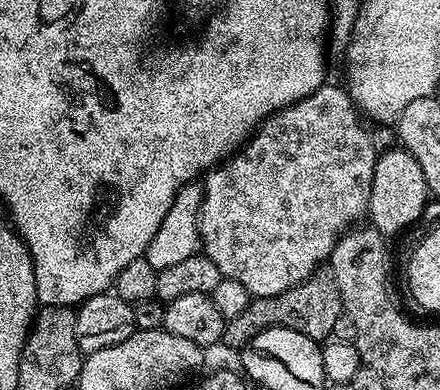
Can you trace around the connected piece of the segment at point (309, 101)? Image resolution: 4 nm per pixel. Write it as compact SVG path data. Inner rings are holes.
M325 85L314 93L310 93L310 97L302 97L302 101L268 116L239 151L229 155L219 167L212 168L203 176L204 200L200 206L198 220L200 245L203 255L210 257L210 261L218 265L223 278L238 281L238 285L247 289L249 296L257 299L274 297L312 276L312 272L331 256L334 245L340 240L341 235L365 218L370 201L370 185L374 181L374 165L378 147L372 144L372 139L368 136L367 129L360 124L360 119L362 120L361 112L343 86Z

